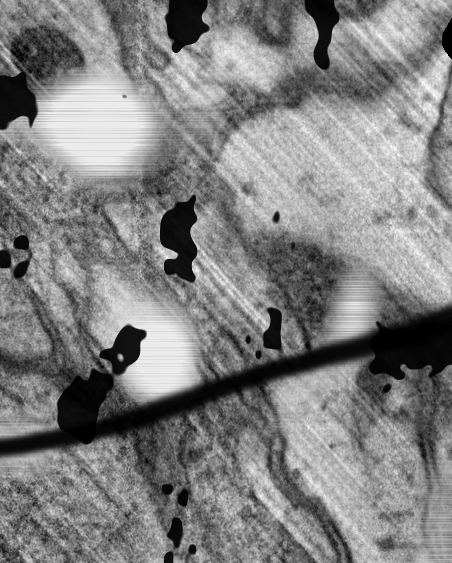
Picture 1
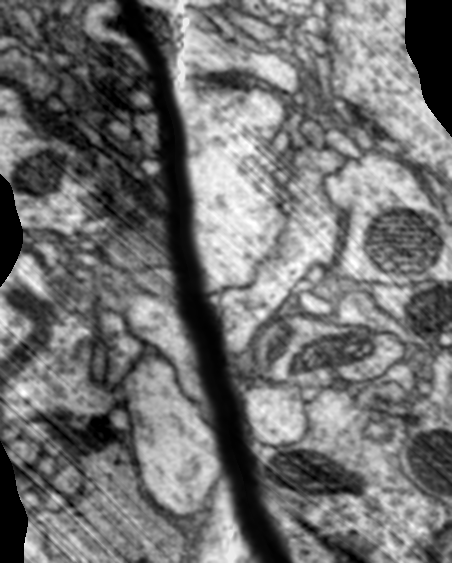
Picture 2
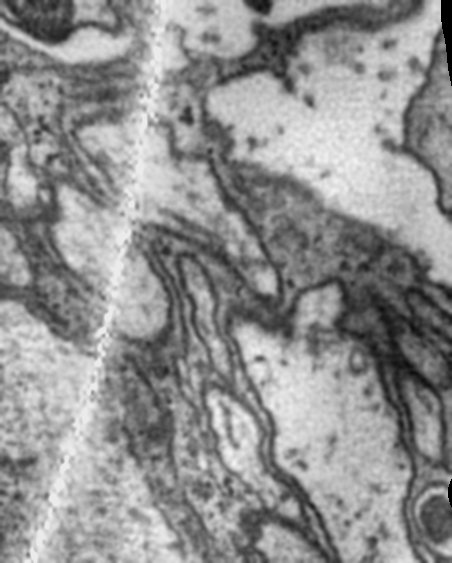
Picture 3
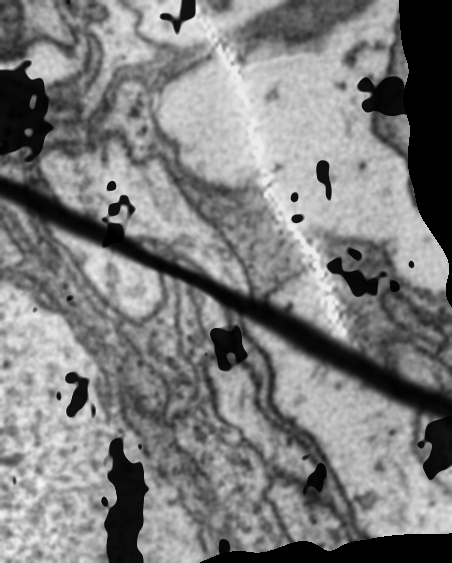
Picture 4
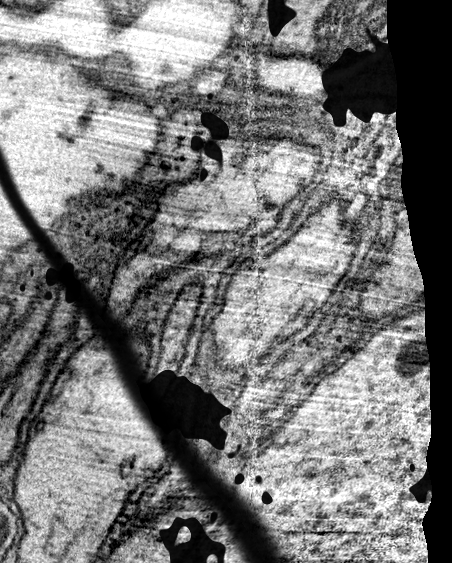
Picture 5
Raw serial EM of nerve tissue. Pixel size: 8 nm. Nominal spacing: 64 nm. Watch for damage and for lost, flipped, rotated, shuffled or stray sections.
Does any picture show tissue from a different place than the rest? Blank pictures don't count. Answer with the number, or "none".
2

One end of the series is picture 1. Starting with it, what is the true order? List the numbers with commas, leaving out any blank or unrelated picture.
1, 4, 3, 5

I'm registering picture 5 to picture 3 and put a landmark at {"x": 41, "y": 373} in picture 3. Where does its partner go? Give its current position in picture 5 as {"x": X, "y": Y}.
{"x": 350, "y": 414}

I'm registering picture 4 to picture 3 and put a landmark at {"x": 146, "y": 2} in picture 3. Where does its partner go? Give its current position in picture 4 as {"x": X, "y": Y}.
{"x": 88, "y": 6}

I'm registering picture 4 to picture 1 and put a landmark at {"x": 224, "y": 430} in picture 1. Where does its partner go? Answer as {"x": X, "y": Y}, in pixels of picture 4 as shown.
{"x": 208, "y": 390}

